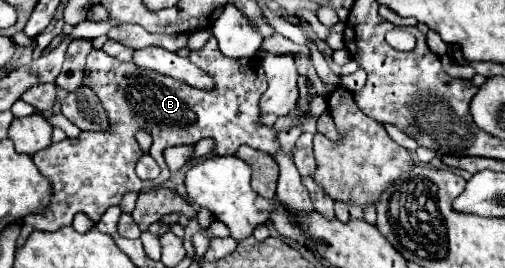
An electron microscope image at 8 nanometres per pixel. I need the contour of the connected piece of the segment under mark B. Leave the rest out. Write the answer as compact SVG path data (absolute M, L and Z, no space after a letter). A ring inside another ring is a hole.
M214 36L200 50L190 52L190 60L208 72L216 88L206 92L180 84L174 78L148 72L136 64L116 62L102 50L92 50L88 54L84 84L96 92L110 116L110 132L82 132L78 138L62 140L34 156L38 170L52 180L54 196L52 204L42 214L26 216L16 248L22 248L34 230L56 232L62 226L70 226L78 212L86 214L92 222L98 222L110 206L118 206L126 192L144 192L160 186L168 180L168 168L162 158L168 146L194 146L202 138L214 140L214 154L234 156L242 144L252 146L264 154L274 156L280 150L278 130L264 126L260 122L260 96L266 92L268 82L264 68L260 64L248 64L224 56L218 48ZM144 128L154 136L150 156L160 166L160 176L156 180L140 180L136 176L136 162L142 158L142 150L134 134Z

